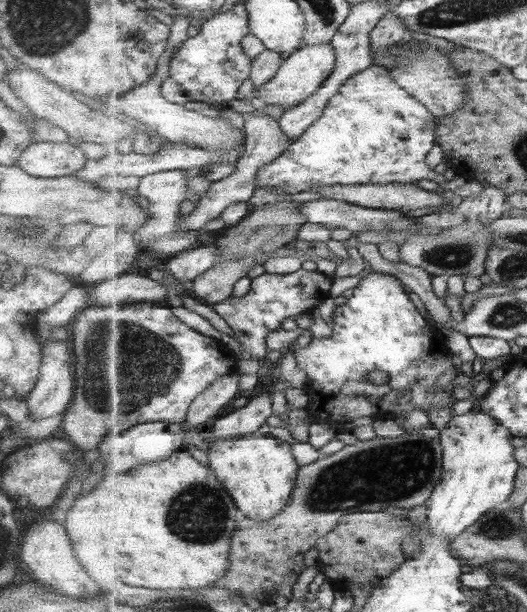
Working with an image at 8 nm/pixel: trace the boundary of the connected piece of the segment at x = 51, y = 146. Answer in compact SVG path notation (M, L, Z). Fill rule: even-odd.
M34 142L20 153L16 165L32 177L72 176L84 165L85 157L75 142Z

